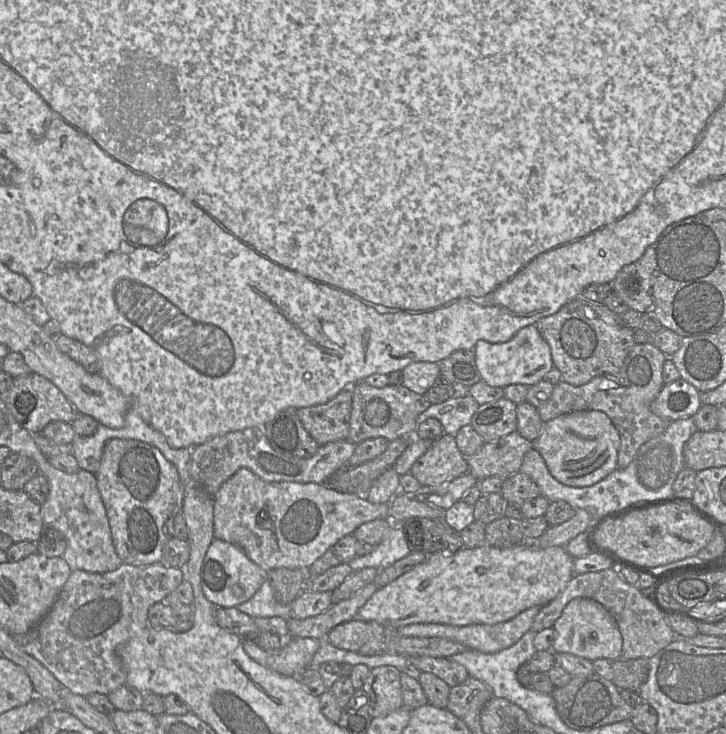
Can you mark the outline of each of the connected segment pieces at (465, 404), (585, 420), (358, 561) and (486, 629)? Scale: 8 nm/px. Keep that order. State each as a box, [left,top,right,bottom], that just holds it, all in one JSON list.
[[417,394,479,437],[534,411,619,487],[348,525,409,571],[400,606,542,653]]

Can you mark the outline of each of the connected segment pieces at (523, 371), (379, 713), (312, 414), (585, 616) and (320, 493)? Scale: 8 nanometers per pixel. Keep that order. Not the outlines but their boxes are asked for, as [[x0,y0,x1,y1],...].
[[474,324,554,388],[362,665,404,718],[296,389,352,446],[551,597,623,661],[213,468,388,572]]

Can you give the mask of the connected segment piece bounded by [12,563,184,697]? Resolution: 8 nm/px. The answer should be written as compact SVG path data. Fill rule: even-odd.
M122 563L116 570L105 573L75 570L71 572L45 617L28 632L12 636L24 652L38 660L74 694L82 697L93 693L108 696L117 688L126 685L126 671L118 654L119 647L148 628L149 608L162 602L183 581L184 574L181 569L166 567L162 563L148 566Z

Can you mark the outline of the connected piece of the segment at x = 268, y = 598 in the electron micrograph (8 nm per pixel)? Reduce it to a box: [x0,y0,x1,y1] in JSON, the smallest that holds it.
[237,579,291,620]

